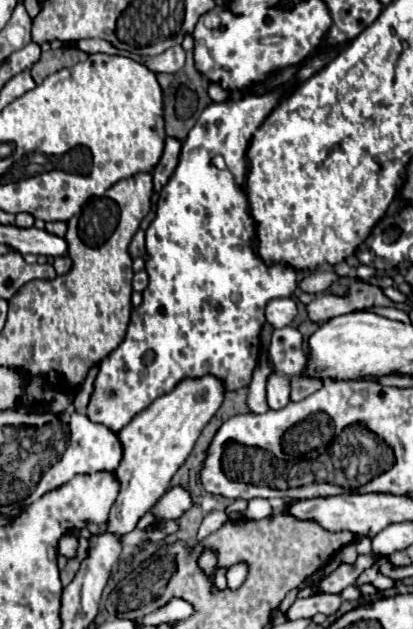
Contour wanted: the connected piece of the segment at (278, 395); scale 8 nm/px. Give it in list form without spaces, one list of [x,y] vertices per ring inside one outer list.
[[[272,373],[268,379],[266,393],[268,393],[270,409],[282,409],[290,401],[290,397],[288,397],[290,395],[290,379],[284,375]]]

